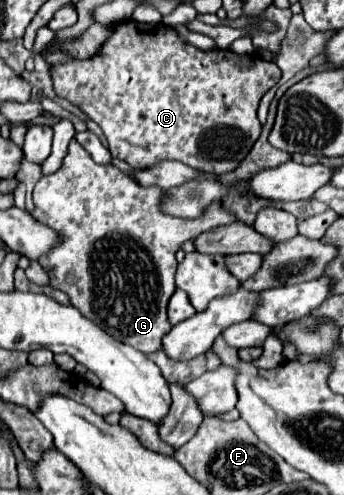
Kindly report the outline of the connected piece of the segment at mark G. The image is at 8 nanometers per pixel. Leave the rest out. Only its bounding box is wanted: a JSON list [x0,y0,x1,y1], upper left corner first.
[33,138,237,354]

